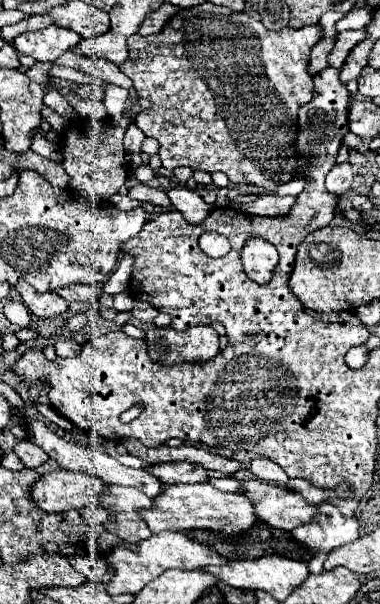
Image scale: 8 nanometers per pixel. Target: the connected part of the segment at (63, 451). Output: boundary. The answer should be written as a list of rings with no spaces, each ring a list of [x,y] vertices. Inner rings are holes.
[[[33,419],[31,423],[33,423],[31,425],[31,441],[35,445],[39,445],[51,459],[55,459],[61,465],[61,469],[67,469],[67,471],[73,471],[73,473],[91,473],[95,477],[101,477],[109,485],[133,485],[133,487],[139,487],[149,497],[155,497],[161,491],[161,487],[163,487],[161,481],[153,479],[143,469],[125,467],[117,459],[113,459],[111,455],[107,455],[101,449],[91,449],[91,447],[85,447],[85,445],[79,445],[79,443],[73,443],[73,441],[65,441],[61,435],[51,431],[45,423],[41,423],[37,419]]]

